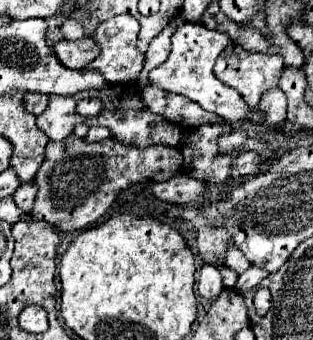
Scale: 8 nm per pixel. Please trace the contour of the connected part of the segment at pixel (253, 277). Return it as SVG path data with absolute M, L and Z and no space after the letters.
M251 266L249 270L245 270L239 278L237 278L237 284L235 284L235 290L239 292L239 294L243 294L243 292L247 292L247 290L251 290L251 288L255 288L263 278L267 278L269 276L269 272L265 272L265 270L261 270L261 268L255 268L255 266Z

